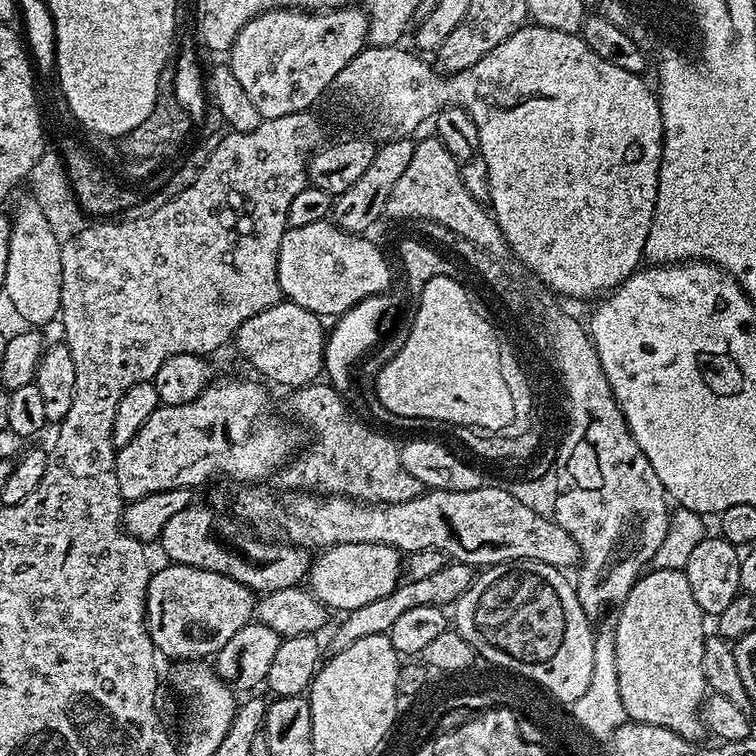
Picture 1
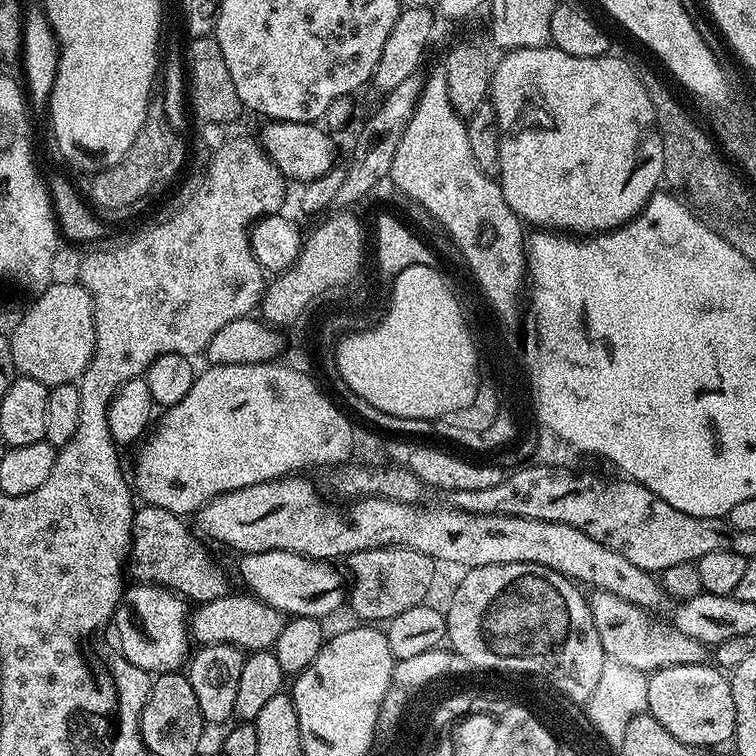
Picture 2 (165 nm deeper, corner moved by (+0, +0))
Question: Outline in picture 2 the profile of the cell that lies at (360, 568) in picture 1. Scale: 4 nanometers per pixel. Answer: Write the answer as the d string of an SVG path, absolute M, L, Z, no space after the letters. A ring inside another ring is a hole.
M270 550L250 552L239 557L240 580L247 591L262 602L274 606L285 617L305 616L323 621L324 616L336 612L346 604L346 580L327 560L312 560L296 552ZM344 579L344 580L343 580Z

